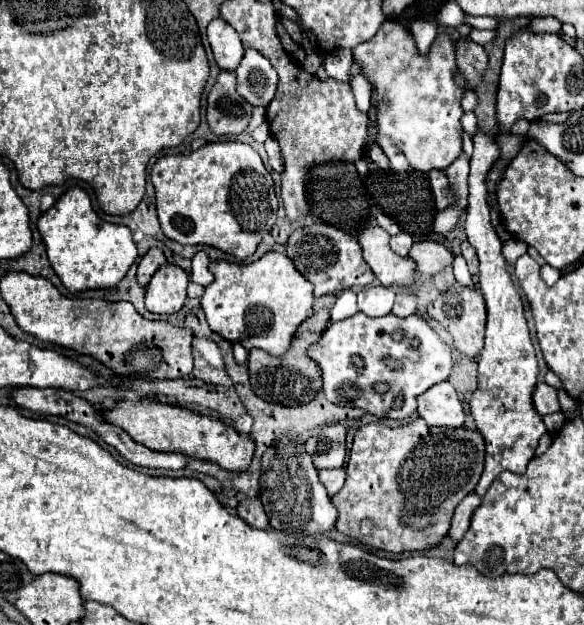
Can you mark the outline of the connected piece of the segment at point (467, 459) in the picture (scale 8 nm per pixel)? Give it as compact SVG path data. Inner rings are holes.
M421 418L397 428L383 424L361 426L355 434L349 452L347 482L333 496L333 504L339 512L335 528L363 544L393 554L435 548L451 528L451 514L455 506L469 492L475 490L483 472L483 464L485 464L485 440L477 430L431 428ZM365 518L373 524L369 536L361 534L361 520Z

